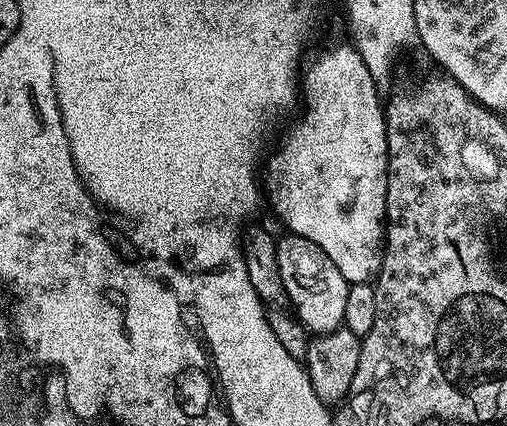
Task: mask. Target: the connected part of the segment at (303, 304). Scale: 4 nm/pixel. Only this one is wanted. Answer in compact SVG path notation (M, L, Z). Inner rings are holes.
M286 236L277 241L277 262L288 302L293 303L292 310L310 334L333 333L344 326L350 284L343 279L339 267L319 246L311 243L311 239Z

